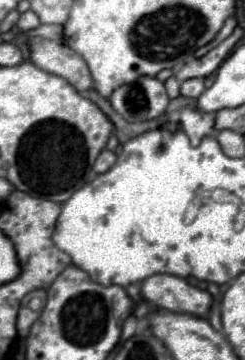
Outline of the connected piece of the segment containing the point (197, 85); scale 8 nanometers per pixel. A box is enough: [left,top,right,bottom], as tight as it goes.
[181,79,205,99]

